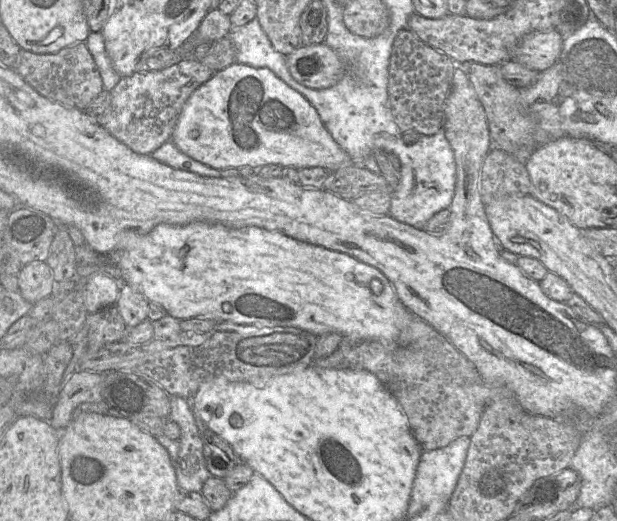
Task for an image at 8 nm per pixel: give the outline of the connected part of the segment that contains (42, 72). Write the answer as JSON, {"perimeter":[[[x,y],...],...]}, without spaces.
{"perimeter":[[[85,42],[54,54],[36,54],[20,49],[16,71],[42,96],[81,111],[103,91],[102,79]]]}

